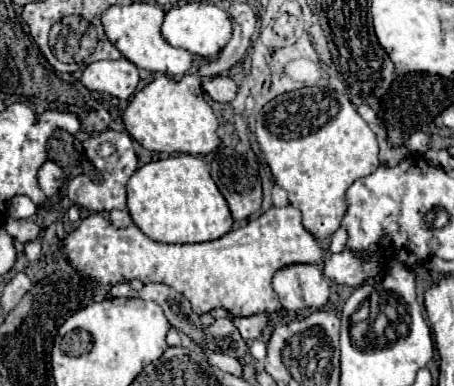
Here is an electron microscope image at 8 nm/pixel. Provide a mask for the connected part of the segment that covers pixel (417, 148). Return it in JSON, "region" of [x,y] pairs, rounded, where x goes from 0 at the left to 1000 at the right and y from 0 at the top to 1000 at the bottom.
{"region":[[[912,342],[899,363],[894,363],[894,383],[912,399],[934,399],[943,389],[943,352],[934,342]]]}

